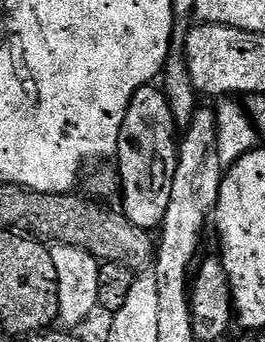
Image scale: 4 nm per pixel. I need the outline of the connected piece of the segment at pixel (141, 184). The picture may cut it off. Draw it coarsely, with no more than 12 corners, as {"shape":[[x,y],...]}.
{"shape":[[158,84],[130,94],[119,136],[121,212],[158,230],[179,161]]}

